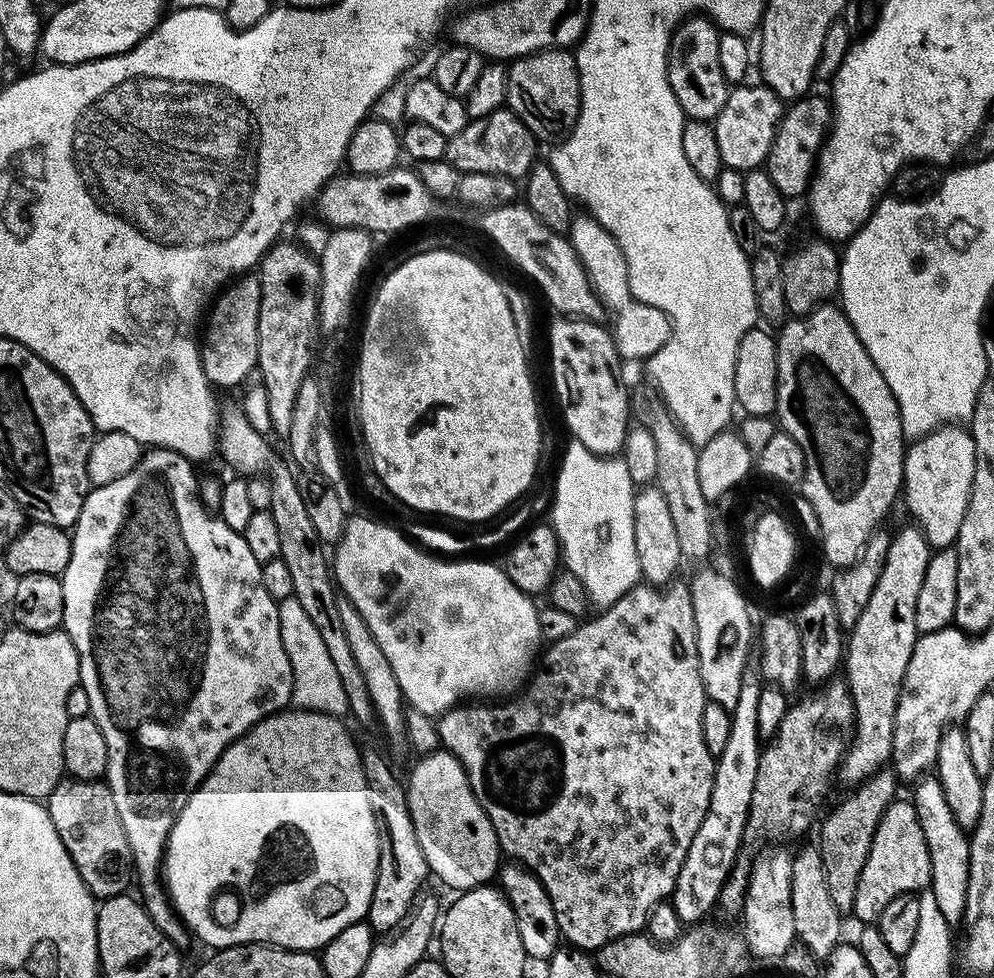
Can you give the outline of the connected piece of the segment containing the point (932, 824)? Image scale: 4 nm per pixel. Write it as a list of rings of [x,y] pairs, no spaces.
[[[925,775],[915,788],[916,793],[911,793],[910,799],[916,807],[918,826],[922,826],[922,838],[926,838],[926,850],[930,850],[930,891],[934,894],[934,902],[938,902],[938,910],[942,910],[942,918],[946,918],[949,926],[956,926],[963,921],[966,910],[966,890],[970,882],[970,836],[962,826],[958,826],[958,822],[954,822],[946,793],[935,775]]]

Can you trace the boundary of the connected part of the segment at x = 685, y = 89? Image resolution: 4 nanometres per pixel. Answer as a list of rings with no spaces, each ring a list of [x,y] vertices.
[[[703,14],[685,18],[672,31],[672,41],[668,47],[668,85],[670,90],[674,90],[674,98],[678,98],[678,106],[687,119],[715,121],[716,115],[728,101],[730,85],[718,62],[720,34],[721,29]]]

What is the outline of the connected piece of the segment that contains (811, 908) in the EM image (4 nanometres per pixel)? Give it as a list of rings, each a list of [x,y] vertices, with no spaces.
[[[815,843],[808,844],[805,848],[795,849],[790,868],[790,910],[794,910],[794,930],[797,941],[806,945],[818,958],[827,958],[837,944],[841,943],[842,914],[830,899],[830,889],[826,883],[826,866],[822,866],[822,854]]]

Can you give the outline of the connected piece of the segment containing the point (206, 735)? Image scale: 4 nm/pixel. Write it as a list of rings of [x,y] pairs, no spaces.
[[[149,447],[138,464],[130,470],[130,474],[101,488],[92,488],[84,500],[82,514],[78,514],[76,527],[71,529],[70,566],[66,566],[62,577],[65,592],[62,628],[78,650],[79,687],[84,688],[90,697],[92,721],[98,730],[102,730],[102,738],[106,738],[106,783],[114,794],[114,803],[118,805],[118,815],[122,817],[122,827],[126,829],[126,838],[130,842],[138,884],[140,880],[138,896],[154,926],[158,926],[158,930],[162,930],[162,934],[166,934],[166,938],[170,938],[170,942],[181,950],[187,949],[190,933],[172,907],[172,901],[162,883],[161,872],[164,847],[168,844],[168,835],[176,815],[186,806],[189,794],[208,776],[208,771],[216,765],[221,754],[239,736],[244,736],[258,722],[285,711],[292,704],[292,671],[290,658],[286,658],[286,646],[282,646],[279,603],[270,598],[266,586],[262,586],[260,563],[258,558],[254,558],[250,546],[246,546],[243,535],[231,529],[219,515],[204,507],[198,495],[198,472],[192,468],[195,468],[193,461],[174,450]]]

